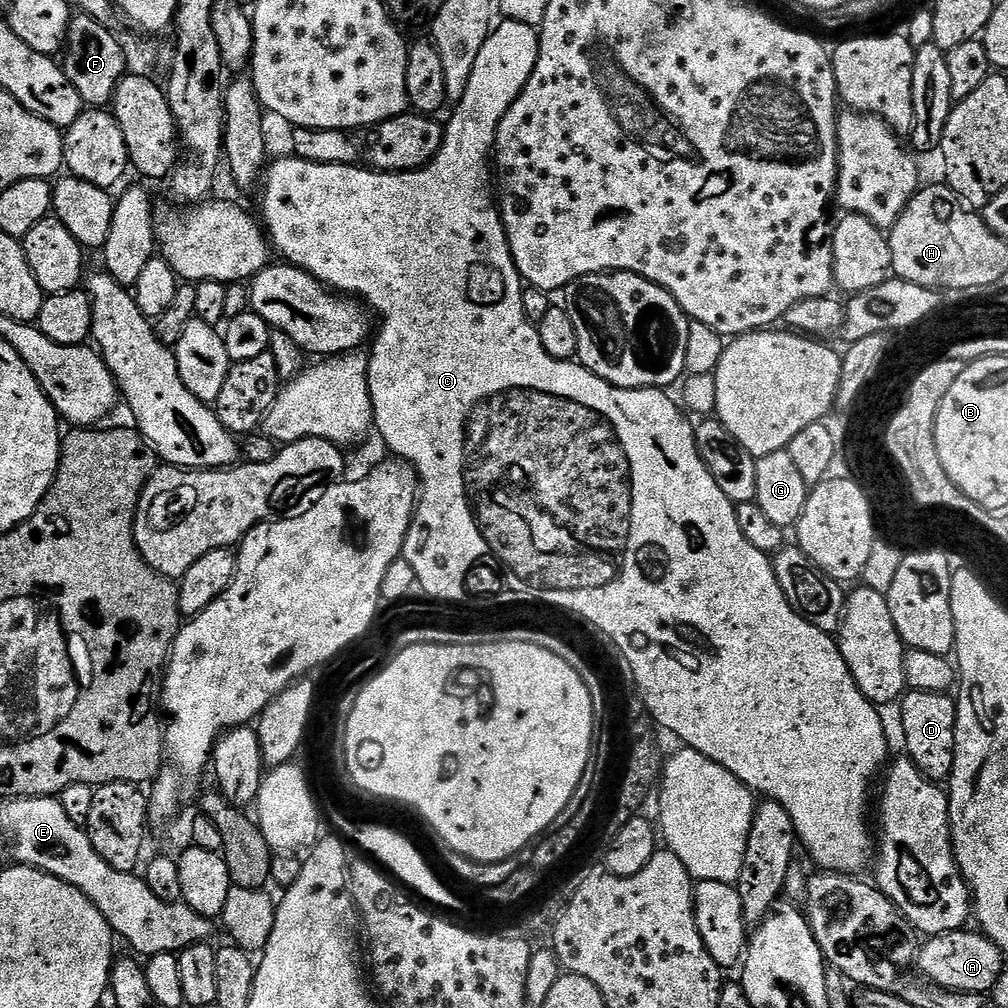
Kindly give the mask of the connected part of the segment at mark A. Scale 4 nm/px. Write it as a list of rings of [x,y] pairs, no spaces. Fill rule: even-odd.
[[[976,930],[968,931],[947,932],[941,936],[925,939],[919,945],[914,964],[917,969],[920,967],[920,972],[928,979],[925,981],[929,985],[965,994],[969,992],[988,994],[995,989],[996,983],[1005,975],[1006,957],[987,936]]]

